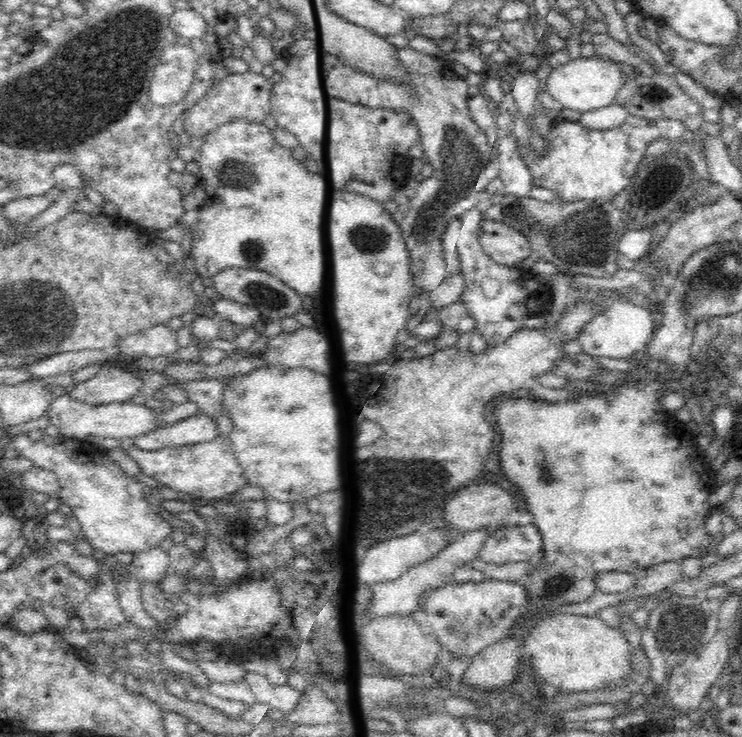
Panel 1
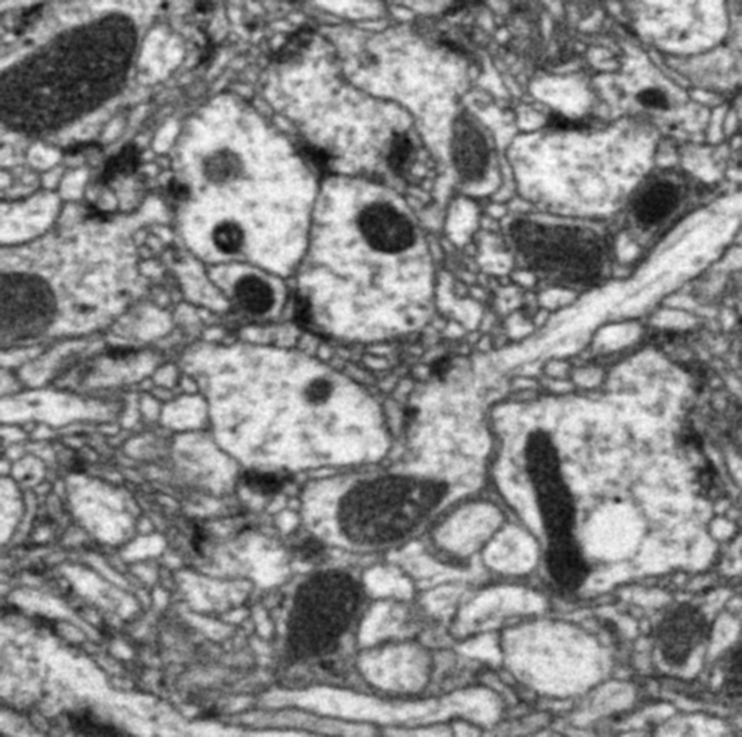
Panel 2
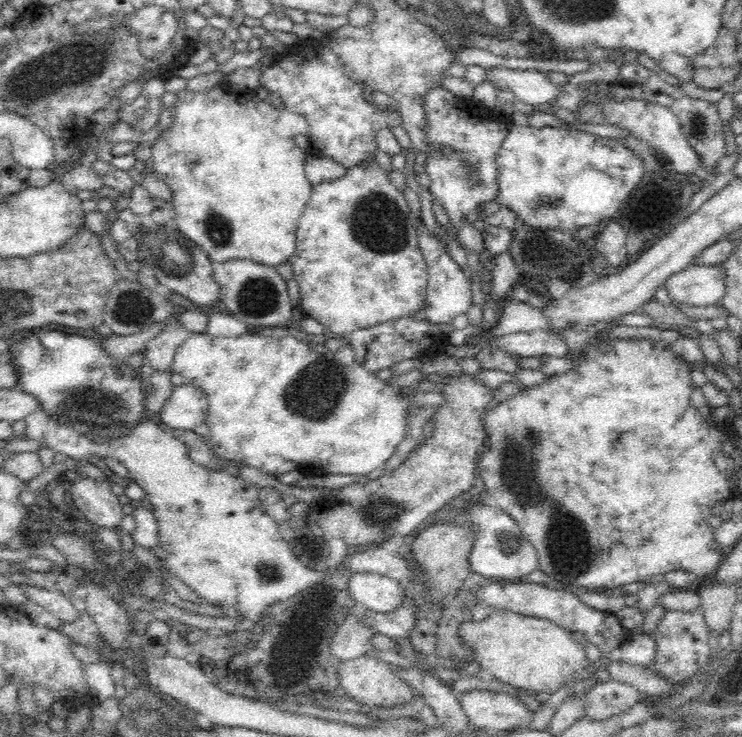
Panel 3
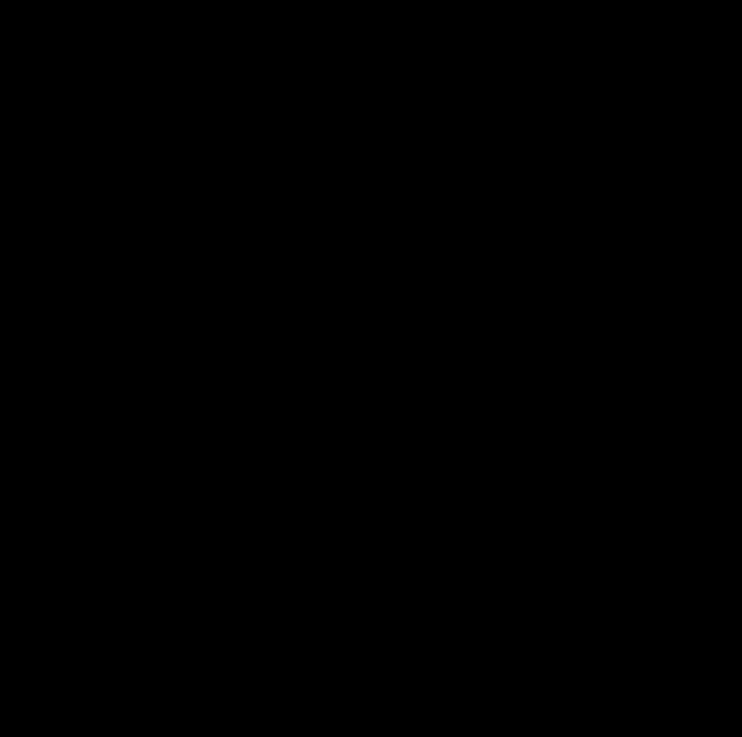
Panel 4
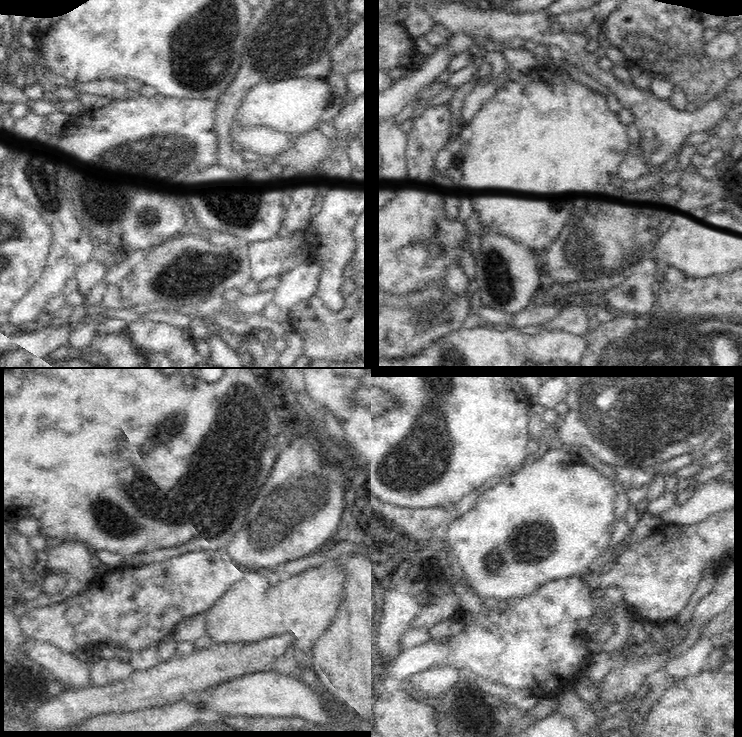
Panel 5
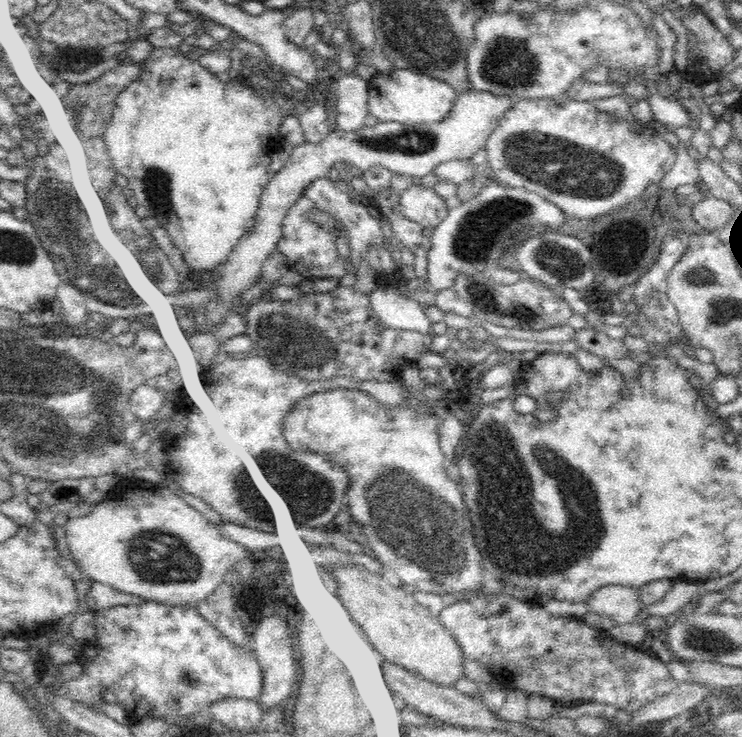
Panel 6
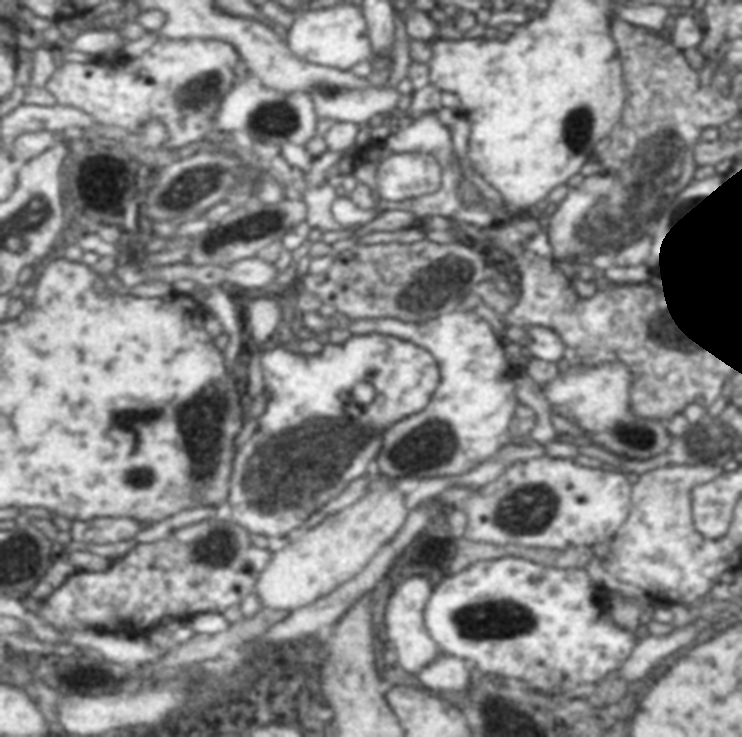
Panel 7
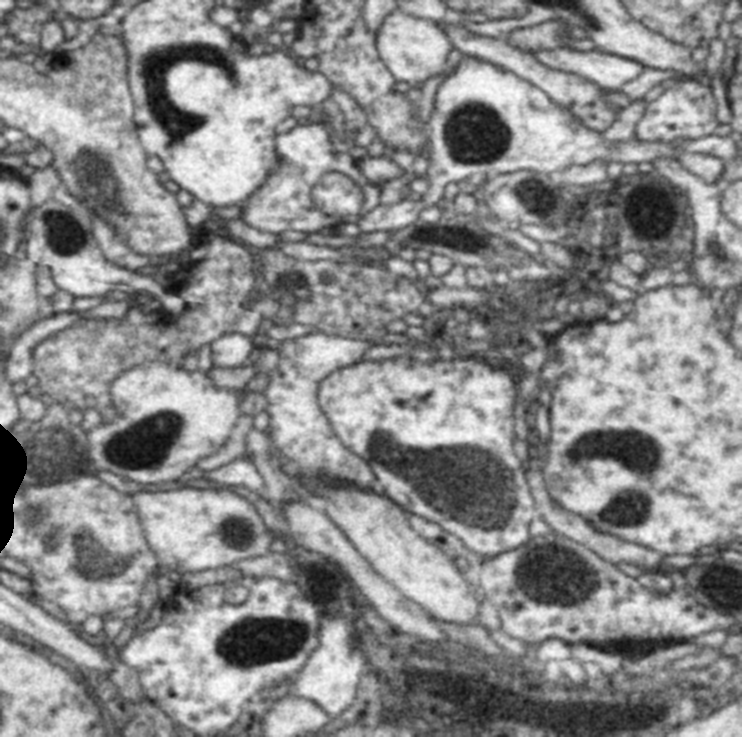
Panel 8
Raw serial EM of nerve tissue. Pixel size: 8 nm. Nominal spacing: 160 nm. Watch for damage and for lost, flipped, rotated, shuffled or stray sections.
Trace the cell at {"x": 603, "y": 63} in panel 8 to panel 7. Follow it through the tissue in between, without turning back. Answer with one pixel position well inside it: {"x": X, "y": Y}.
{"x": 93, "y": 43}

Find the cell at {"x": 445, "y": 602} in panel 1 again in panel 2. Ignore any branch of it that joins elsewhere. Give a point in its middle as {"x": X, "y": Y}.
{"x": 488, "y": 612}

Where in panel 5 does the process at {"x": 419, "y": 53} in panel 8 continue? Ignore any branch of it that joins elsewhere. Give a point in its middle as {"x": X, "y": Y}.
{"x": 291, "y": 107}

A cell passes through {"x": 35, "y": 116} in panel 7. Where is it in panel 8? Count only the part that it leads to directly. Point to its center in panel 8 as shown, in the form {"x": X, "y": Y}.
{"x": 486, "y": 121}

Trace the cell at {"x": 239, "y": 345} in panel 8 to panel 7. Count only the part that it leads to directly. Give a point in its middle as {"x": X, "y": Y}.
{"x": 544, "y": 345}

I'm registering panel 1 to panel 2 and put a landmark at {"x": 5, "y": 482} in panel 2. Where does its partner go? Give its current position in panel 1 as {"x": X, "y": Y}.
{"x": 6, "y": 491}

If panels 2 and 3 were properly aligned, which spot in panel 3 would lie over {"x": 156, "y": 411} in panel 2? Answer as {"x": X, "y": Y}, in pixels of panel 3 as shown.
{"x": 156, "y": 411}

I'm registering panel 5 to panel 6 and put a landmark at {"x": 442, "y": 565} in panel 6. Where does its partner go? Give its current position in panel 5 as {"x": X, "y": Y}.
{"x": 278, "y": 532}

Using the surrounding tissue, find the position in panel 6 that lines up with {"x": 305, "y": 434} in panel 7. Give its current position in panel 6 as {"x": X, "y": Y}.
{"x": 405, "y": 485}

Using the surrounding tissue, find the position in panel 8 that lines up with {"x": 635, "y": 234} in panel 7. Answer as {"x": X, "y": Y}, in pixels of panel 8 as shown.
{"x": 116, "y": 246}

